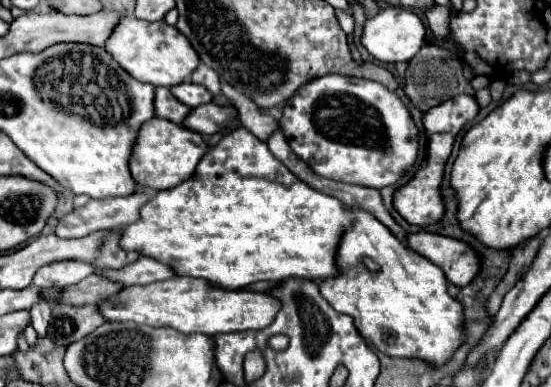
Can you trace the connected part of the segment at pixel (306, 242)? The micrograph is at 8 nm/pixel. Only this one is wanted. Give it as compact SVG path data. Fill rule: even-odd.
M246 128L228 132L212 146L196 172L172 190L158 192L144 208L136 224L124 228L120 246L138 250L172 266L180 276L196 276L226 290L240 290L252 282L280 282L288 278L324 280L338 274L336 252L342 234L350 228L354 216L338 200L318 192L298 180L280 160L272 156L268 146Z

